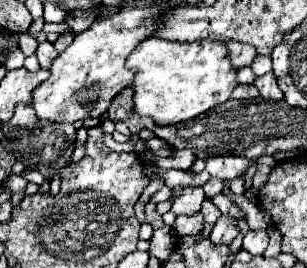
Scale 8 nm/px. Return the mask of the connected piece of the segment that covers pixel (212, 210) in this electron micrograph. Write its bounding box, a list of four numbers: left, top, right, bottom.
[201,200,221,236]

